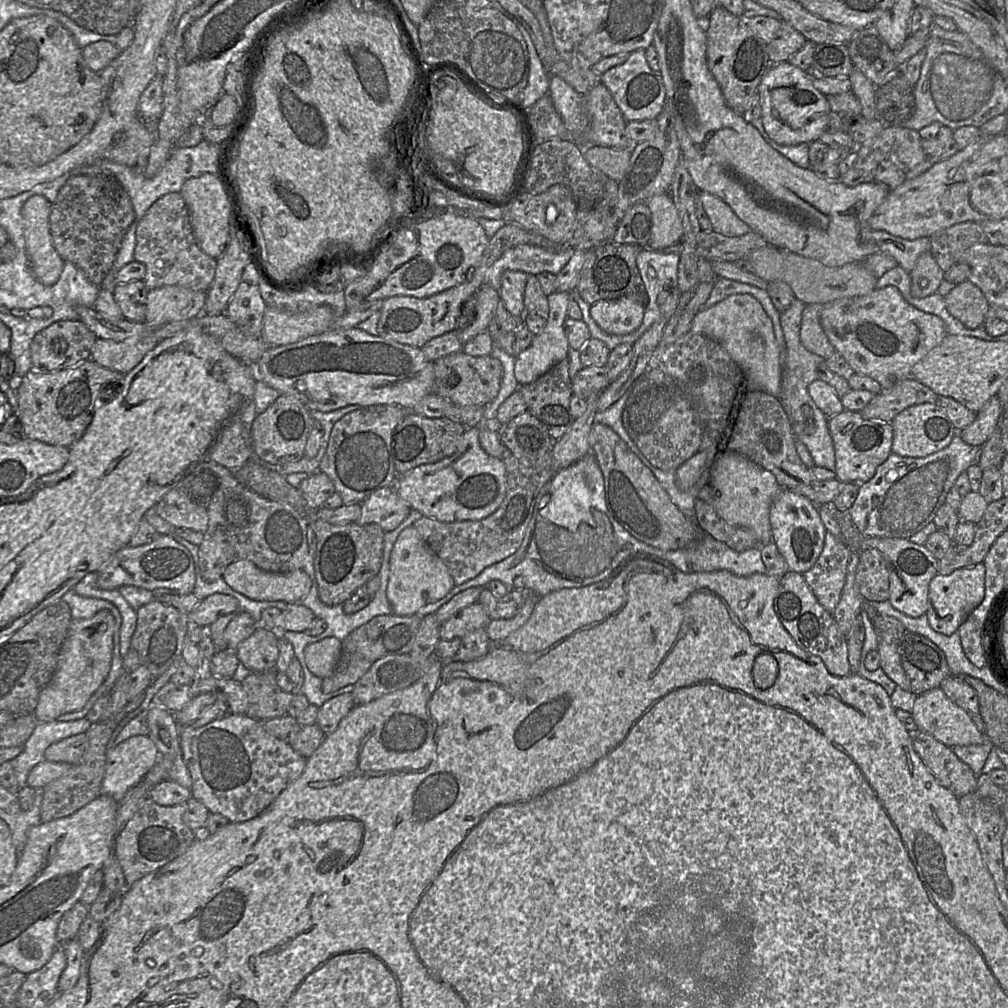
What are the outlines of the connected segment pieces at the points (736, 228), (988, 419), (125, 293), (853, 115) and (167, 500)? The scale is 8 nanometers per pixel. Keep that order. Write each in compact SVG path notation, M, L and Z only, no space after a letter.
M697 191L713 230L725 236L742 236L751 231L722 199L706 192Z
M997 395L977 413L975 421L958 431L964 442L971 446L982 447L997 427L1001 414L1001 402Z
M142 280L121 283L114 287L112 294L123 318L137 323L144 322L148 292L149 289Z
M853 92L826 96L829 102L830 131L848 132L850 127L861 117L861 104Z
M173 488L156 505L156 514L175 528L204 533L208 528L207 509L191 501L180 489Z

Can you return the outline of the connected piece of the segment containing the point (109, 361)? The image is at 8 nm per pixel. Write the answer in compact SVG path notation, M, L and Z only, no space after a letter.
M153 334L132 337L121 342L97 338L90 359L100 366L125 375L157 344Z

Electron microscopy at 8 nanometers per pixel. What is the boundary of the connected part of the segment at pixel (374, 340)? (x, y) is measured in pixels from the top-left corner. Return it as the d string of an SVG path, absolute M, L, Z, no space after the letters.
M357 327L335 329L308 336L295 343L269 347L257 364L251 366L257 381L262 380L281 394L297 398L309 410L321 412L330 412L348 405L396 405L406 412L412 412L423 397L432 393L434 383L434 363L425 358L420 348L371 335Z

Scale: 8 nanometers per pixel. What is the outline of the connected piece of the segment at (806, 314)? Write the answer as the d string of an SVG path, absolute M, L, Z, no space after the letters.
M806 304L802 314L800 339L808 351L827 360L837 352L822 328L822 310L821 304Z

